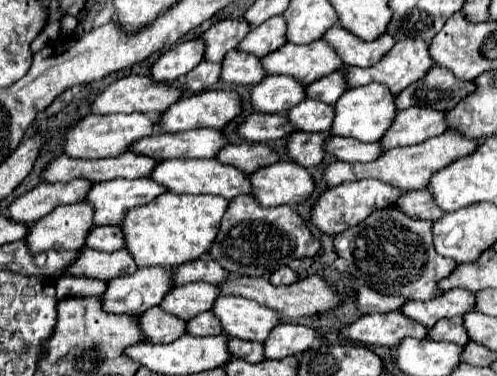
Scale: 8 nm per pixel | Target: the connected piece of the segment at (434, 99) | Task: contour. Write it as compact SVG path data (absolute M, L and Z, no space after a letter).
M432 66L422 80L404 88L394 98L394 104L398 110L410 106L448 110L454 108L460 102L460 98L464 98L470 90L472 90L472 82L456 80L446 68Z

